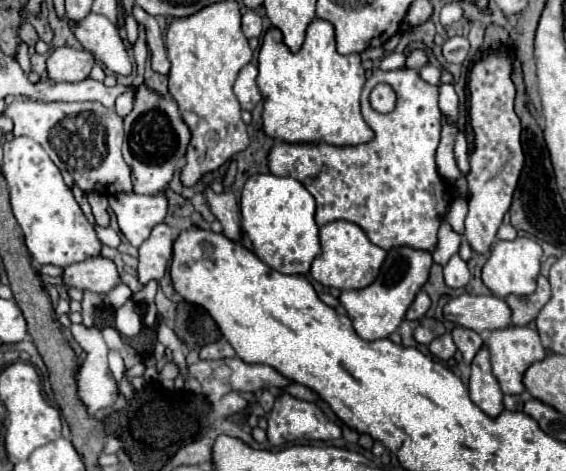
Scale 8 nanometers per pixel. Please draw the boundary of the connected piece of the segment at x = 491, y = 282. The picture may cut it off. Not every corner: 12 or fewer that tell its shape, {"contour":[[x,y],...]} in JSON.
{"contour":[[497,240],[483,282],[501,298],[533,294],[543,248]]}

